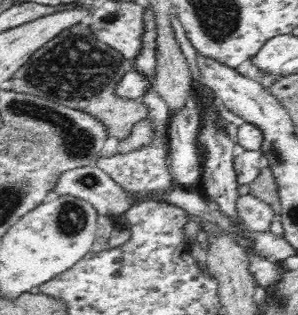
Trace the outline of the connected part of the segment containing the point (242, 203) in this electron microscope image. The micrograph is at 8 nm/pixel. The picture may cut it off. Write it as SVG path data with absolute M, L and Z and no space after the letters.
M250 193L237 198L236 212L243 227L254 232L269 231L271 223L279 219L279 214L275 214L268 203Z

